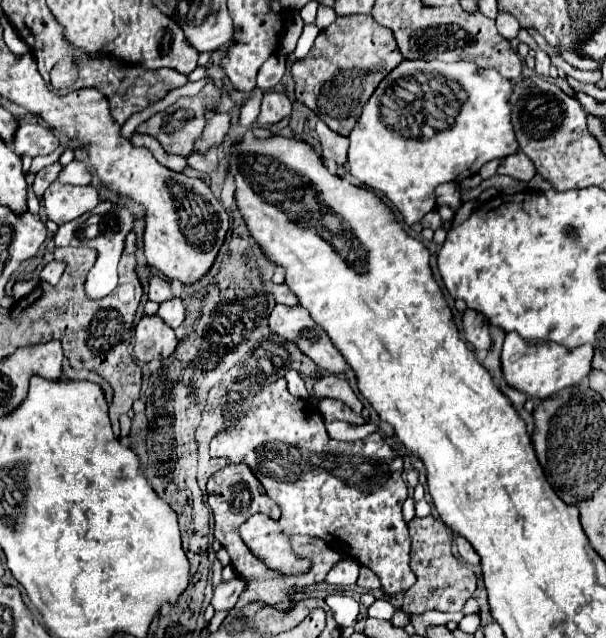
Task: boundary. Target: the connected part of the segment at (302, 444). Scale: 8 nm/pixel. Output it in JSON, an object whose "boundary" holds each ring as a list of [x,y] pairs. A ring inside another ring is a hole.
{"boundary":[[[279,378],[257,392],[249,408],[231,426],[223,426],[215,434],[215,438],[211,440],[211,456],[225,458],[229,460],[229,464],[247,464],[255,478],[263,484],[265,492],[281,506],[283,514],[277,521],[258,513],[239,526],[239,536],[245,546],[269,570],[283,576],[299,576],[309,572],[311,562],[293,554],[289,536],[311,534],[329,542],[329,546],[333,546],[337,552],[341,548],[341,552],[353,558],[357,564],[371,568],[379,576],[383,592],[389,596],[401,594],[415,584],[415,574],[409,568],[411,540],[407,522],[401,514],[401,506],[407,498],[407,484],[401,476],[403,458],[397,456],[379,434],[371,434],[369,438],[355,442],[339,442],[329,438],[323,426],[323,418],[315,410],[315,406],[291,396],[285,378]]]}

